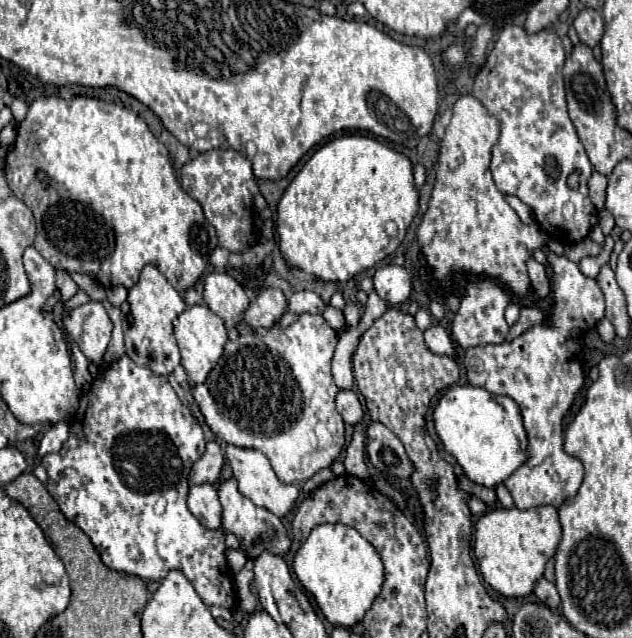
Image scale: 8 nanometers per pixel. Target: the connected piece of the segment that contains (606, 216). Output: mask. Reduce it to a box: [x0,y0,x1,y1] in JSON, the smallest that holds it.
[599,209,615,237]

